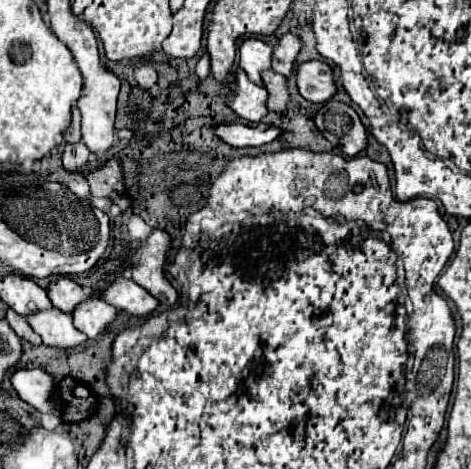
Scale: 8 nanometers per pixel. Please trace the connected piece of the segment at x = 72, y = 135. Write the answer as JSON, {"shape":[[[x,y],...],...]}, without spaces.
{"shape":[[[73,108],[73,122],[69,126],[69,130],[65,132],[65,142],[75,144],[81,140],[81,114],[77,108]]]}

